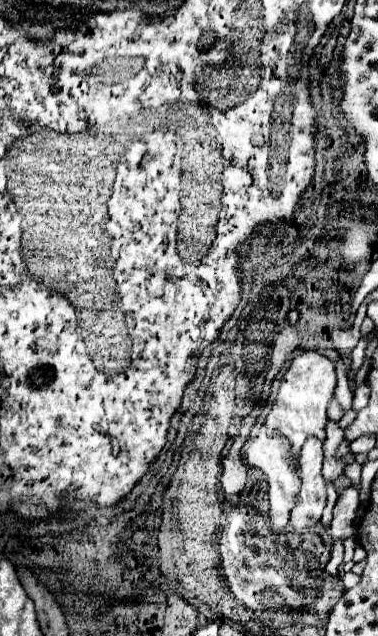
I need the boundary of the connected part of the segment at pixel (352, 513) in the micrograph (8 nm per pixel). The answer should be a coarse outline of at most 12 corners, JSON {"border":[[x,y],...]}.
{"border":[[342,491],[330,527],[333,542],[354,535],[358,491]]}

